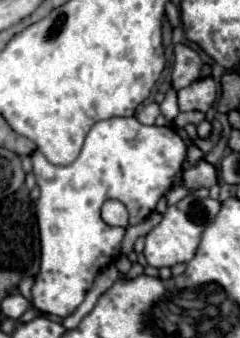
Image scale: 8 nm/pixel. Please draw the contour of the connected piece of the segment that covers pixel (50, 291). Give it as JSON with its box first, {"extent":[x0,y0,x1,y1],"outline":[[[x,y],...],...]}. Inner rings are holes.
{"extent":[32,116,218,318],"outline":[[[134,116],[108,118],[108,120],[94,124],[86,136],[80,156],[68,166],[54,166],[46,160],[46,156],[42,152],[36,150],[32,154],[32,166],[34,166],[34,176],[36,176],[36,182],[40,188],[40,198],[36,202],[36,218],[38,218],[40,244],[42,244],[42,264],[40,264],[38,278],[32,286],[34,306],[42,312],[48,312],[48,314],[54,314],[60,318],[70,316],[82,304],[96,274],[106,264],[110,264],[112,256],[120,254],[124,228],[108,226],[100,218],[100,208],[106,200],[110,200],[110,198],[120,200],[128,208],[128,214],[130,214],[128,224],[134,226],[134,224],[142,222],[150,212],[154,212],[158,200],[172,190],[176,174],[184,172],[180,184],[190,190],[212,188],[218,182],[216,168],[212,164],[208,164],[204,158],[188,168],[184,166],[184,160],[186,160],[186,144],[174,130],[170,130],[166,126],[140,124]]]}

